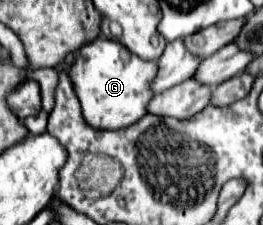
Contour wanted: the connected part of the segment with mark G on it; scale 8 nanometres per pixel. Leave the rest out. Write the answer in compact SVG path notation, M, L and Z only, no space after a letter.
M99 36L91 44L85 44L67 70L73 92L81 104L83 120L95 130L119 130L143 118L147 114L147 100L151 100L153 94L149 82L155 76L155 68L155 62L139 60L139 56L127 52L117 40Z

